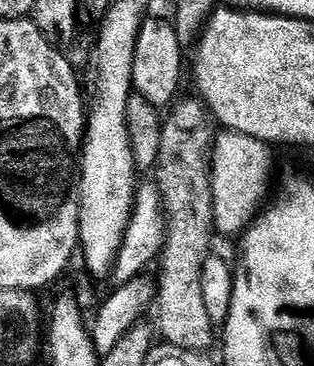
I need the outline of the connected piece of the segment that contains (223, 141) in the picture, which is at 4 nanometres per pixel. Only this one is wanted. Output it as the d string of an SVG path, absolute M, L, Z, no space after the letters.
M224 130L215 135L210 149L210 179L212 221L216 234L243 235L261 213L262 207L258 204L254 188L258 188L258 192L262 188L268 150L267 143L233 130Z

